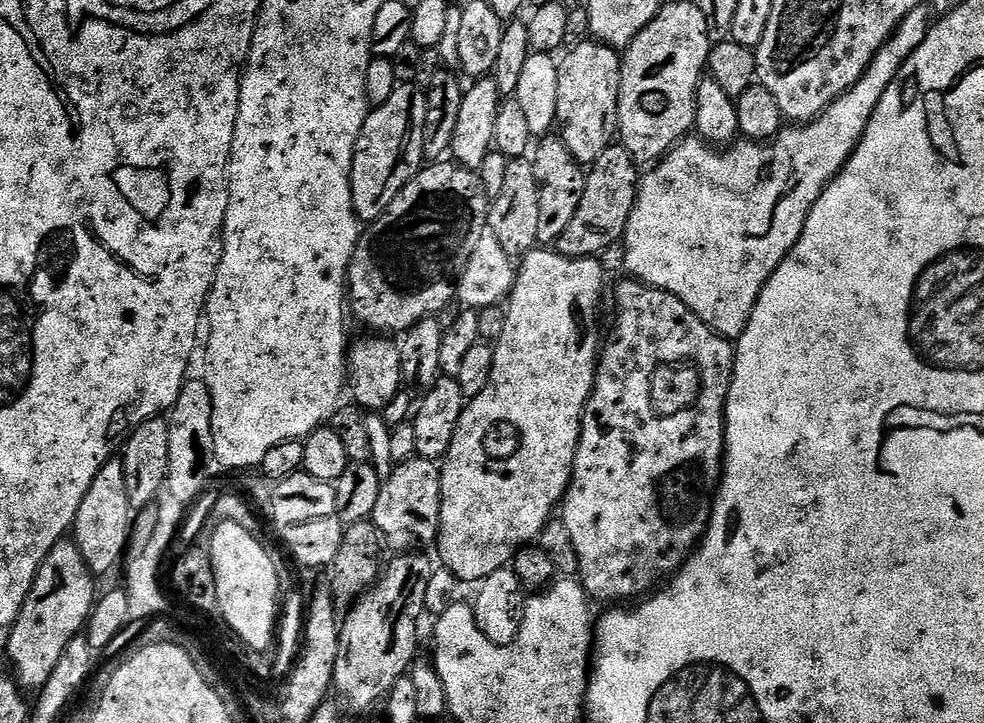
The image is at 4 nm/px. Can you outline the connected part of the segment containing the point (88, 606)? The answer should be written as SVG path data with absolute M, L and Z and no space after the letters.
M65 538L54 545L38 570L8 639L6 659L12 663L16 671L14 679L21 689L41 689L70 640L85 631L92 609L98 601L95 582L75 542Z

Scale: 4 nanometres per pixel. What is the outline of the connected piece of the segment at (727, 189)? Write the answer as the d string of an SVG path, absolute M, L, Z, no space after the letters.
M921 6L906 14L859 82L843 92L817 118L799 126L785 127L771 142L736 142L727 150L717 150L700 138L685 138L655 167L645 171L636 189L634 210L622 241L627 275L649 288L661 288L663 292L674 294L691 312L705 317L721 312L724 317L714 324L721 334L743 332L745 317L756 305L764 283L798 242L814 202L818 202L825 186L852 157L882 94L886 94L890 82L894 82L900 73L900 67L928 37L930 19L927 11L927 7Z

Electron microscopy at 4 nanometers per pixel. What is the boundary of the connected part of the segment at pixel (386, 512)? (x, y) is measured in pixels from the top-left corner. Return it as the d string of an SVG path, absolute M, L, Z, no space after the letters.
M413 458L405 464L397 463L388 480L383 481L381 493L378 494L377 505L370 517L375 525L377 533L386 541L396 547L395 551L400 554L408 554L413 550L420 550L423 544L437 543L440 534L440 499L442 498L442 486L440 485L441 465L435 460L423 460Z

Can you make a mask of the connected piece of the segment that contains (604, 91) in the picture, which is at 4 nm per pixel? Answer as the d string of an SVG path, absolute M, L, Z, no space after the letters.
M580 42L564 56L564 61L558 64L555 78L554 99L556 102L556 119L559 127L574 129L577 135L574 142L567 143L573 156L577 157L581 165L593 163L593 154L599 154L609 147L614 140L614 129L617 127L620 115L618 114L618 94L620 93L620 61L621 53L603 42Z

